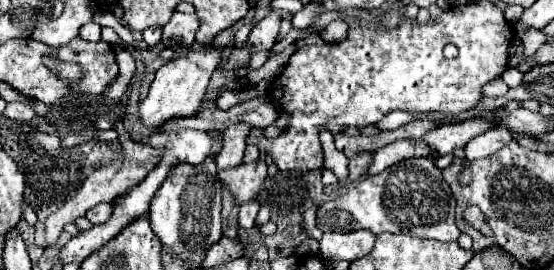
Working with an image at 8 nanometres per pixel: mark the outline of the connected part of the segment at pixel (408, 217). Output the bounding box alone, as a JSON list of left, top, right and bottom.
[317,158,459,242]

